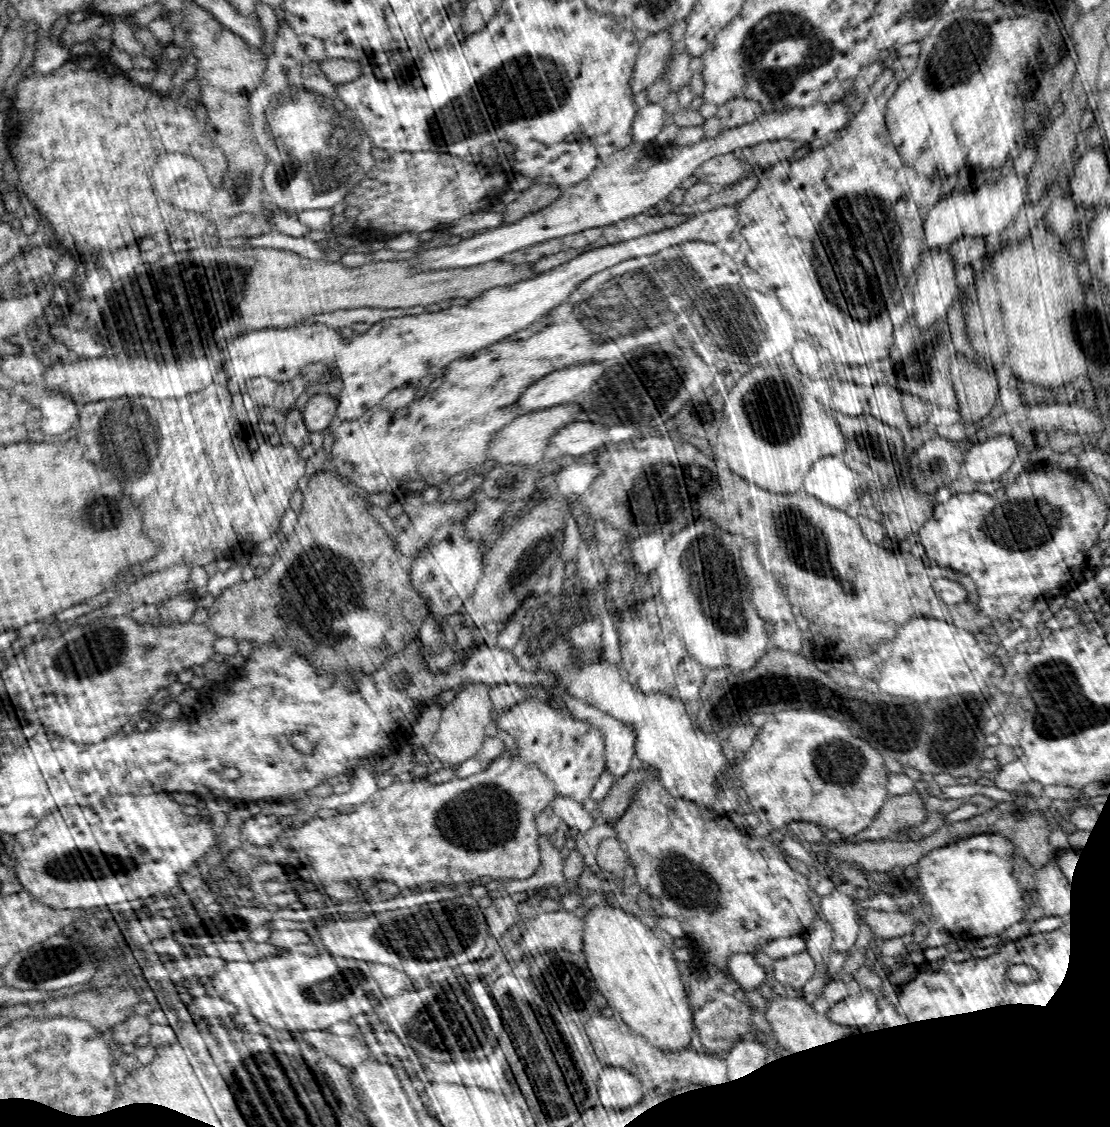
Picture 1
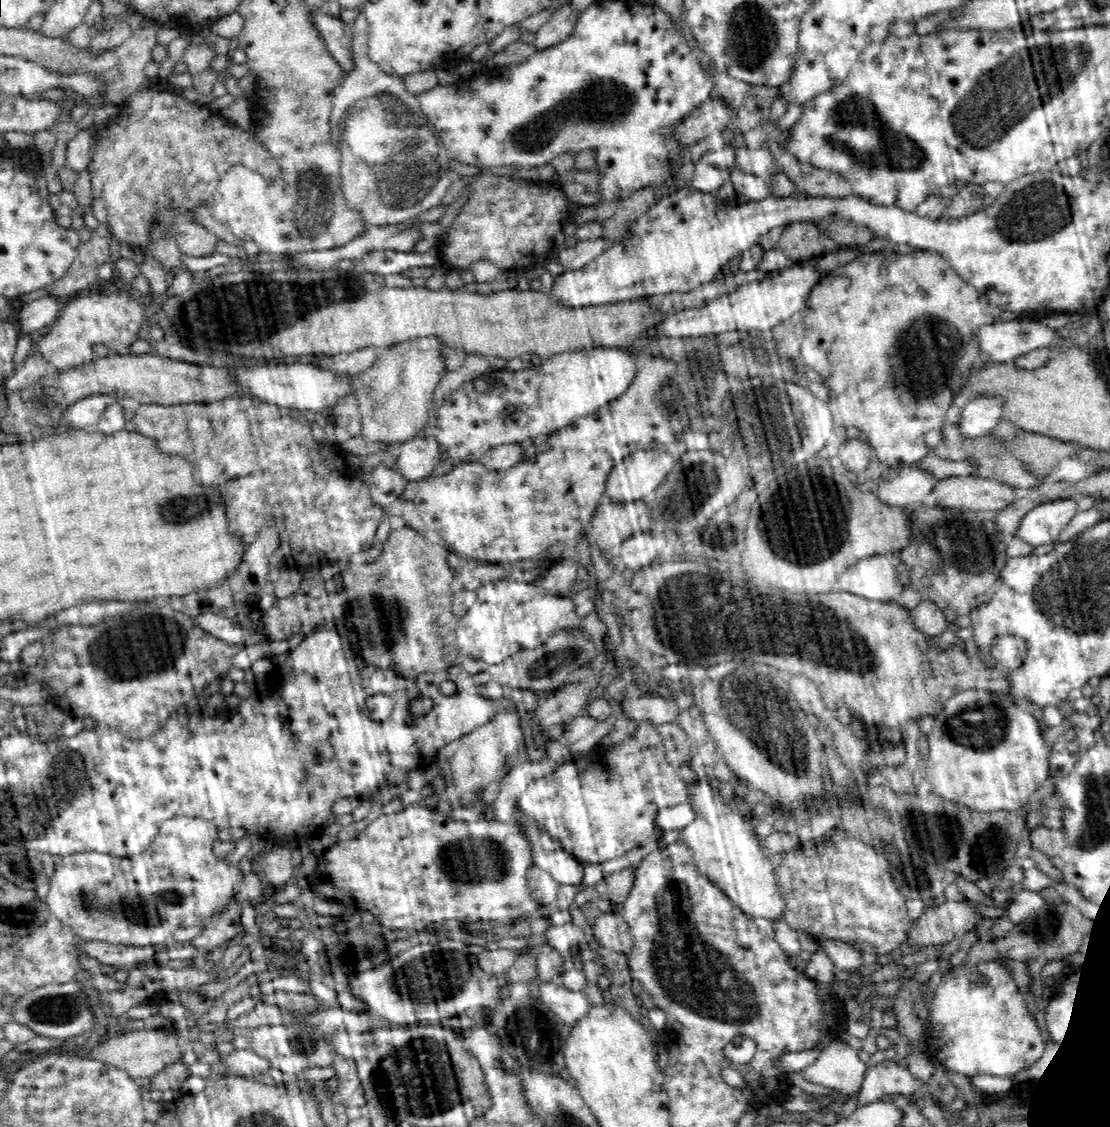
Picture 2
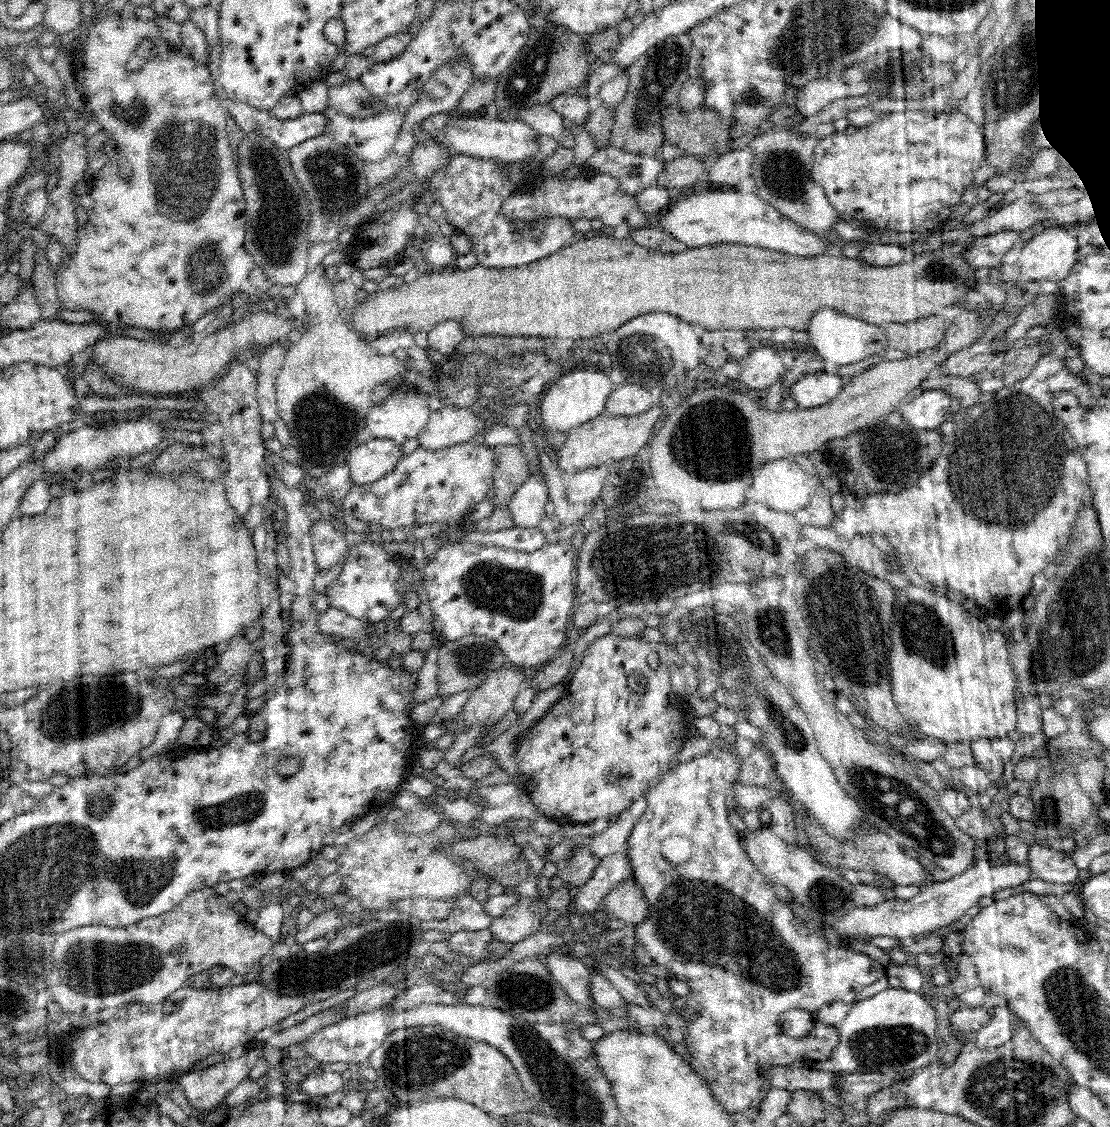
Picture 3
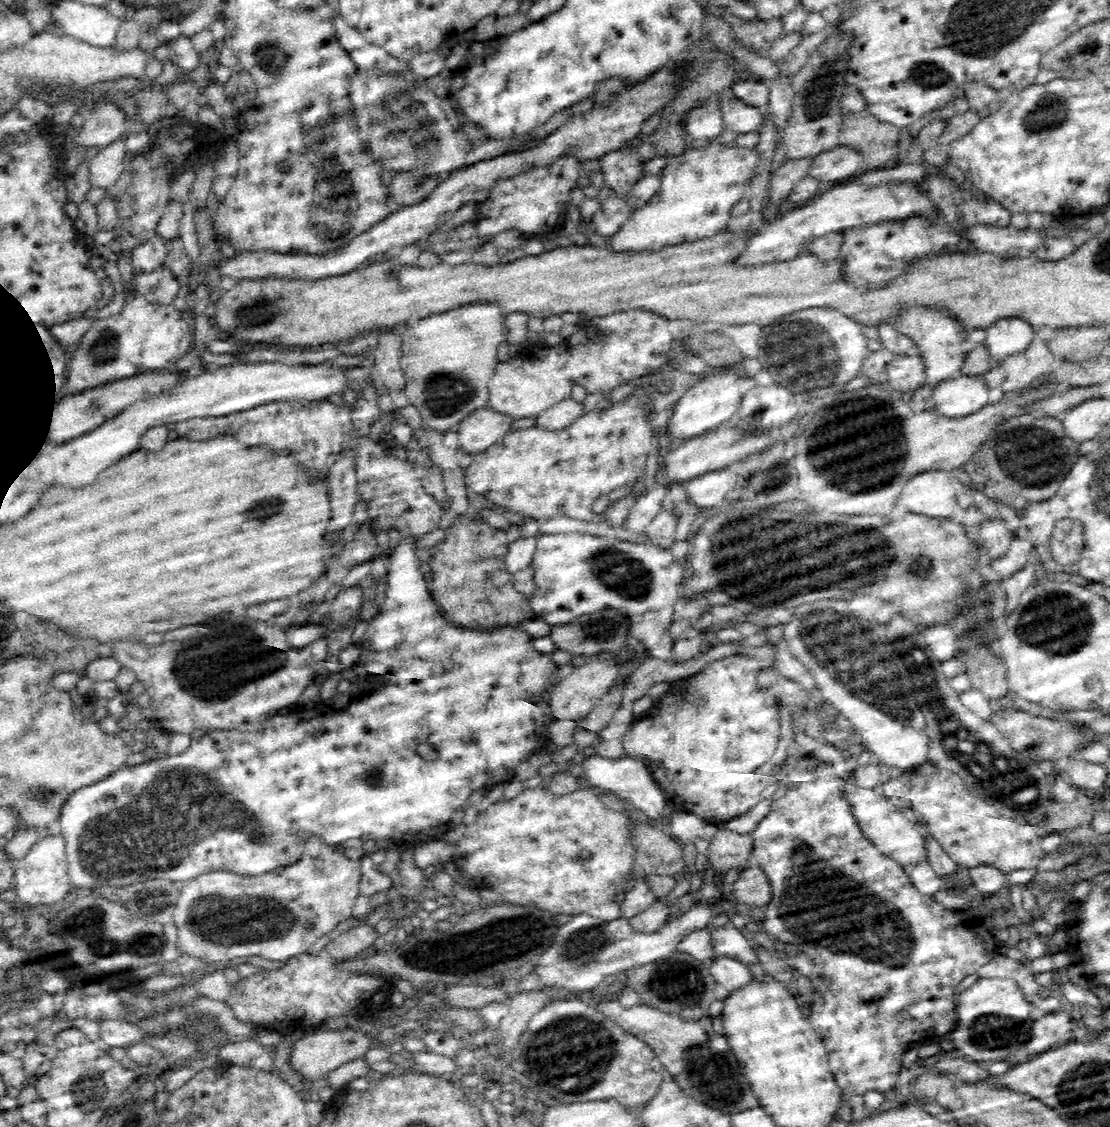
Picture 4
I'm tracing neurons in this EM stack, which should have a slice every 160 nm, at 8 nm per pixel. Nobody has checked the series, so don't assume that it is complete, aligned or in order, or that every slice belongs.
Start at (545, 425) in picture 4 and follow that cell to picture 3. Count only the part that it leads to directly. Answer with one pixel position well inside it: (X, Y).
(446, 428)

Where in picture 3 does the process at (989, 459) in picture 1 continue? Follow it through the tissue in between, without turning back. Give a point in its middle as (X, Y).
(927, 411)

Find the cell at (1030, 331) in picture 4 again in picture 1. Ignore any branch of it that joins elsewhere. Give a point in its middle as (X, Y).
(937, 280)

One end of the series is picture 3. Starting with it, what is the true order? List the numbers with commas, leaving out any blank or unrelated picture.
3, 4, 2, 1

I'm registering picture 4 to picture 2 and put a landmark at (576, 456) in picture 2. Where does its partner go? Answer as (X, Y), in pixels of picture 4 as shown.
(624, 413)

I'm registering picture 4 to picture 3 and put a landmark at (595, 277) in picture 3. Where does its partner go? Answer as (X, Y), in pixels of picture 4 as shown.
(754, 263)

